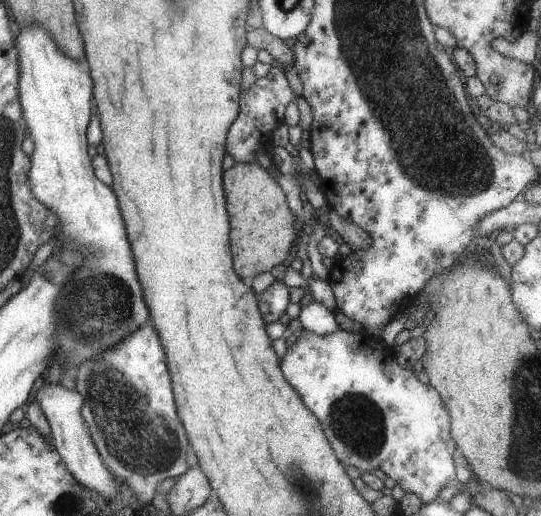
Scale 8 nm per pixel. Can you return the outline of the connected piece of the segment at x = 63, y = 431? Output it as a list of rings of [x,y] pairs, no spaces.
[[[42,379],[35,386],[30,400],[34,400],[44,414],[49,427],[54,450],[58,452],[64,468],[70,472],[70,476],[82,484],[84,488],[98,492],[102,500],[114,500],[118,496],[118,482],[112,478],[112,473],[102,464],[94,442],[89,436],[81,416],[82,397],[75,390],[62,388],[59,382],[46,383]]]

